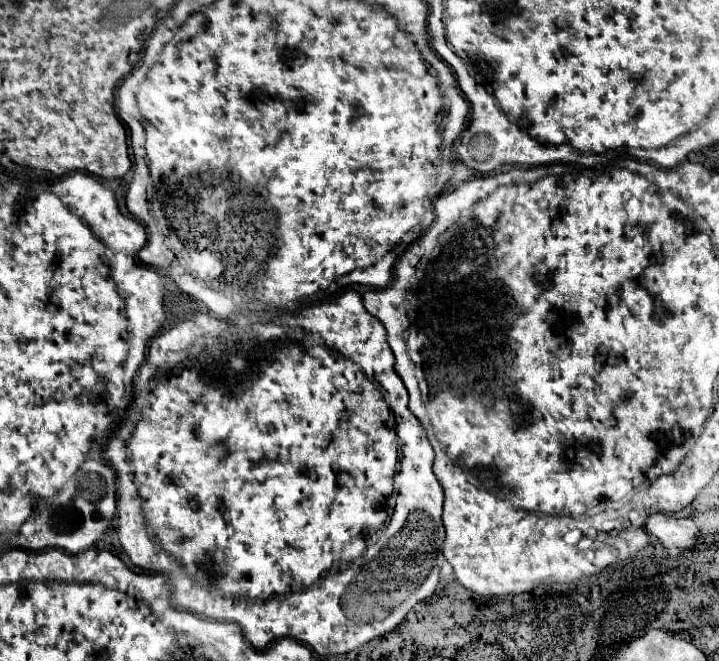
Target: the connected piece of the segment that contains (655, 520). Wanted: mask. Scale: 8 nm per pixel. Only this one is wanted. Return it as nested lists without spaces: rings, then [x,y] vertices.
[[[653,513],[647,517],[645,527],[665,549],[679,547],[681,551],[687,551],[693,549],[693,541],[697,539],[697,527],[687,517]]]

